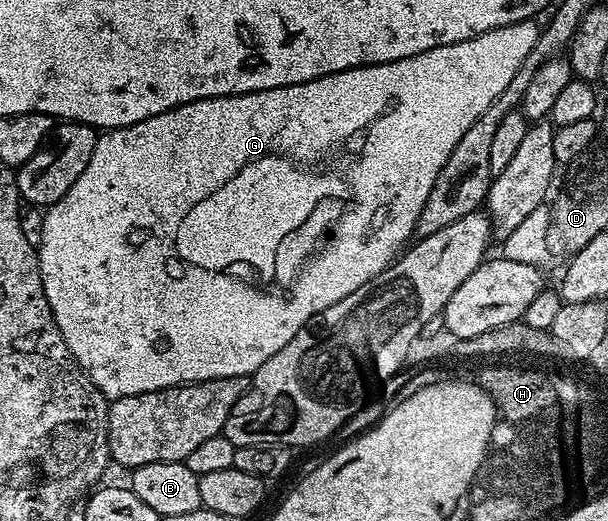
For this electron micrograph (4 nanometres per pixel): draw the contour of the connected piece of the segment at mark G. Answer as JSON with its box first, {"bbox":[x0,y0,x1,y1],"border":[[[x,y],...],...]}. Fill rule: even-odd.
{"bbox":[37,21,539,400],"border":[[[534,21],[514,22],[481,32],[481,36],[433,48],[396,62],[358,66],[285,88],[197,100],[181,104],[169,112],[149,116],[149,120],[100,133],[95,139],[93,156],[89,156],[89,164],[85,164],[85,172],[77,176],[73,188],[69,188],[61,200],[46,207],[37,247],[45,300],[49,300],[53,320],[76,364],[108,400],[157,392],[171,386],[213,381],[219,377],[248,377],[257,373],[261,364],[265,364],[269,356],[277,356],[277,352],[281,352],[281,348],[297,336],[306,322],[337,304],[337,300],[345,300],[349,292],[357,292],[361,284],[369,284],[369,280],[399,257],[412,241],[419,222],[415,210],[409,208],[425,208],[425,200],[429,200],[429,192],[433,192],[433,184],[441,168],[445,168],[449,152],[453,152],[453,148],[457,148],[457,140],[469,132],[469,124],[473,124],[473,120],[477,120],[477,116],[481,116],[481,112],[485,112],[485,108],[489,108],[489,104],[493,104],[493,100],[509,88],[509,80],[517,76],[517,68],[525,64],[525,56],[533,52],[539,31]],[[383,188],[407,194],[405,206],[401,210],[375,210],[375,200],[381,196]],[[262,246],[267,246],[267,290],[214,270],[214,266],[251,266],[255,262],[255,253]]]}

